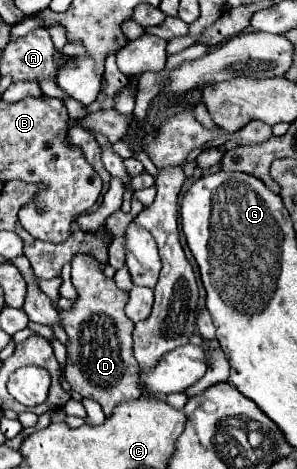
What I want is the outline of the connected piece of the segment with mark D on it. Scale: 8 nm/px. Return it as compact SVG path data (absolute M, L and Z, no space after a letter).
M84 254L72 260L72 284L78 292L78 302L72 310L62 312L62 324L68 334L68 364L64 374L72 390L82 398L100 402L104 414L110 416L118 404L140 398L136 386L140 366L132 354L134 322L124 314L130 294L120 290L114 278L104 276L98 268L94 270L94 258L86 258Z

